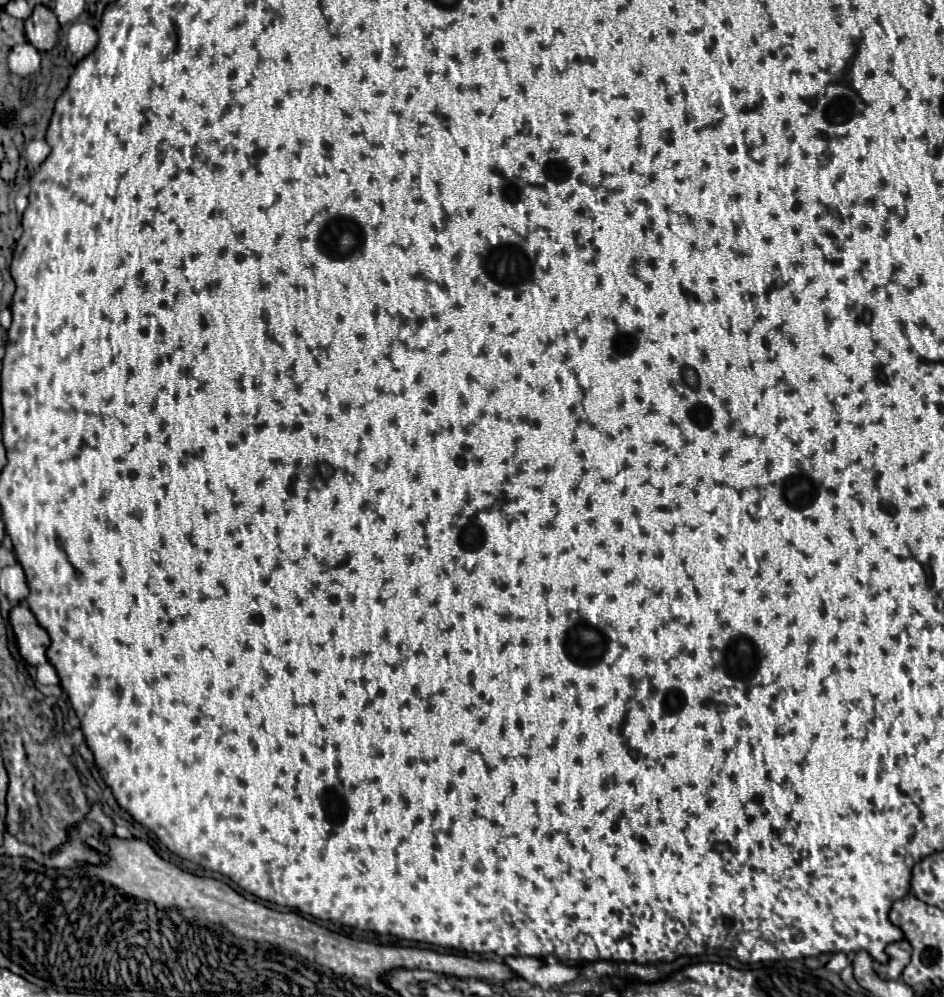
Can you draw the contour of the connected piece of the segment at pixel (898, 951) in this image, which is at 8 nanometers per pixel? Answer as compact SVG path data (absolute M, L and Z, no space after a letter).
M901 939L901 941L895 941L895 943L887 945L885 953L889 955L889 963L887 963L886 969L883 970L882 964L880 964L877 973L886 980L897 980L901 971L907 967L909 959L911 959L911 945L909 945L907 939Z

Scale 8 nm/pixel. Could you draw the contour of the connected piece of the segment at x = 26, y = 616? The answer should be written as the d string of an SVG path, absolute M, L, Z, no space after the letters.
M17 605L11 609L9 619L25 661L29 665L47 663L47 647L51 645L51 637L43 627L39 627L31 609L25 605Z

